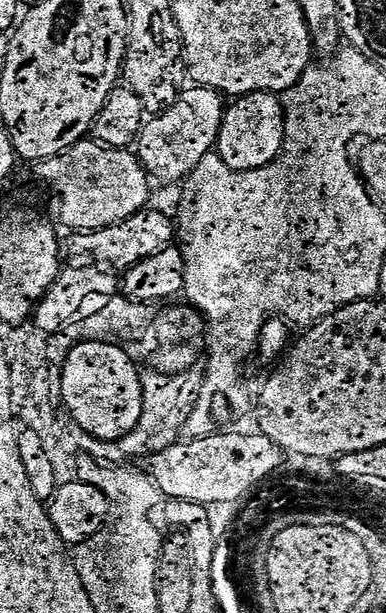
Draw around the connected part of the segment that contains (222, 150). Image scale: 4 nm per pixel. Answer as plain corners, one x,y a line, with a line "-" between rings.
244,94
225,107
216,153
230,170
259,170
275,162
286,139
286,115
276,94

